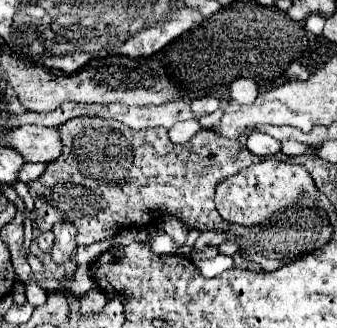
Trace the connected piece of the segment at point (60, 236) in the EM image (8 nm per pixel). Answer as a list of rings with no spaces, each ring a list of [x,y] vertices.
[[[61,222],[61,224],[55,224],[53,226],[53,234],[55,234],[55,244],[51,248],[51,258],[57,266],[65,264],[71,260],[75,248],[77,248],[77,242],[75,242],[75,226],[73,224],[67,224],[67,222]]]

